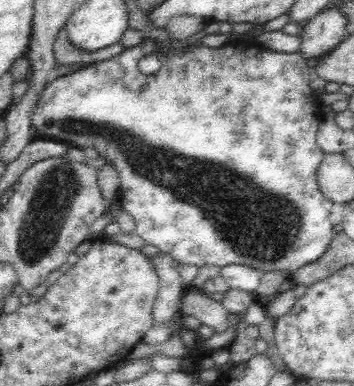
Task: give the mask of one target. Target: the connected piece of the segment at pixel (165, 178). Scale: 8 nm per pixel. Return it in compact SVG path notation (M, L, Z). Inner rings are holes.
M148 37L136 46L122 49L120 54L108 60L82 67L50 81L40 96L40 102L36 104L32 124L40 134L44 134L50 140L62 142L82 151L88 148L97 151L99 156L104 158L105 164L109 164L117 172L120 179L117 198L122 210L134 219L134 233L147 244L159 248L160 252L167 254L175 262L192 264L198 268L208 265L222 268L228 264L245 264L263 272L280 270L292 274L296 269L316 262L328 249L335 234L332 231L333 224L330 223L333 202L322 193L318 183L318 168L326 153L318 145L319 120L324 118L324 113L321 113L319 92L310 86L313 79L314 73L310 64L304 59L304 55L298 52L286 54L272 49L262 49L257 45L238 48L231 43L215 48L205 46L198 38L187 42L187 45L161 44ZM154 53L162 56L161 69L153 75L142 75L138 70L138 60Z

